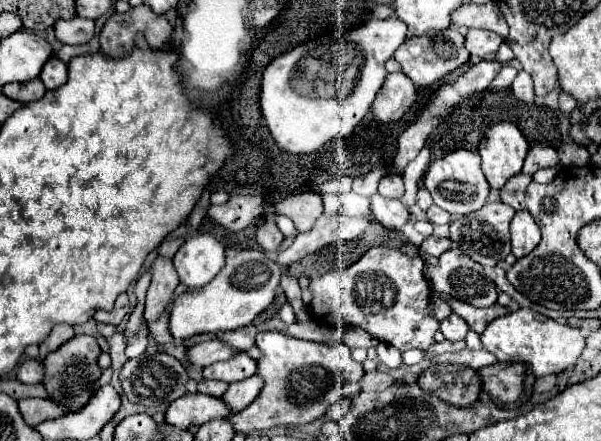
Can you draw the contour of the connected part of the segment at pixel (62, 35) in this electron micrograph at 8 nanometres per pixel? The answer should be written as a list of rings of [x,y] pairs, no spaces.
[[[75,16],[71,20],[57,20],[53,30],[55,30],[55,38],[61,40],[63,44],[85,44],[93,38],[95,22]]]

